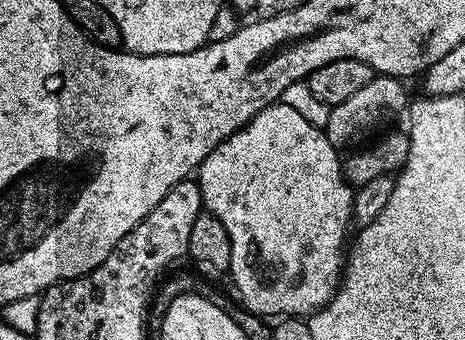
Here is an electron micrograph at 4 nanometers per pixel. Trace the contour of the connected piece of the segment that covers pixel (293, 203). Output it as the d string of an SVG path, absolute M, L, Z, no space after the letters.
M276 102L271 104L265 110L261 110L253 117L253 119L246 124L244 128L239 128L235 133L228 138L225 142L221 142L221 146L217 146L214 150L204 158L203 163L199 165L197 169L197 179L199 181L199 189L203 195L203 207L206 209L210 215L215 216L221 223L225 226L225 230L229 234L229 242L231 243L231 270L229 273L229 280L232 280L235 283L235 288L239 291L238 299L241 301L241 304L248 311L255 313L256 315L262 318L307 318L312 314L319 311L324 304L328 304L332 298L335 297L335 291L339 288L339 281L343 275L343 270L345 267L345 248L339 244L343 244L347 240L347 223L350 225L353 220L353 188L349 183L346 175L344 165L341 163L341 156L339 160L340 153L335 149L332 144L329 142L326 131L319 128L316 124L310 124L307 119L304 118L301 114L297 114L297 110L293 110L293 106L282 102Z

